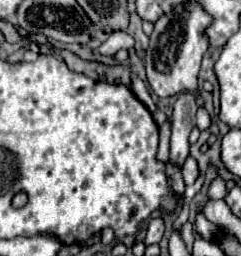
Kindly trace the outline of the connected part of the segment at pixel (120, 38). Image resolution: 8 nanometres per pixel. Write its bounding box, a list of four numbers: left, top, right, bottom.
[93,31,133,55]

